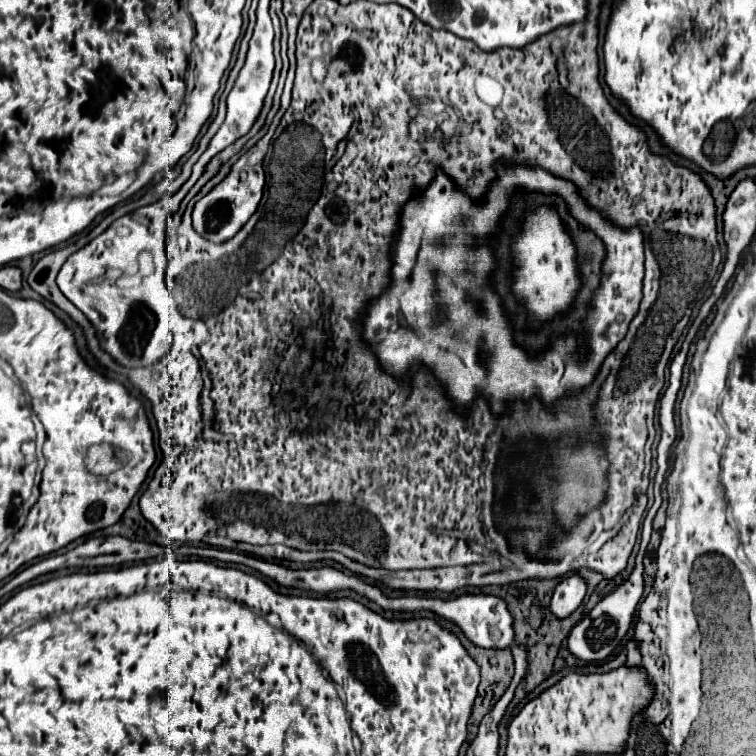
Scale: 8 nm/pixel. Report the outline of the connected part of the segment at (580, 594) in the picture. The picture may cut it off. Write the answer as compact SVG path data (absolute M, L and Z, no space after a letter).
M572 574L572 576L560 580L560 584L556 586L556 590L552 594L552 602L550 602L552 612L560 618L570 616L582 604L586 590L588 590L586 580L580 574Z

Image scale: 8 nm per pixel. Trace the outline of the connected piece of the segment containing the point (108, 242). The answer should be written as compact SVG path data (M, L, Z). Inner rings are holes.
M194 174L176 194L166 194L158 202L142 206L132 214L126 214L112 222L108 230L104 230L78 252L74 252L58 272L58 288L62 290L62 294L86 314L86 318L96 326L102 348L110 352L122 366L150 366L158 362L170 348L174 326L180 314L164 282L166 222L178 210L182 198L188 194L198 178L200 176ZM142 250L152 252L154 272L136 282L132 280L138 274L136 256ZM120 278L128 278L132 280L132 284L128 288L120 288L116 284Z

